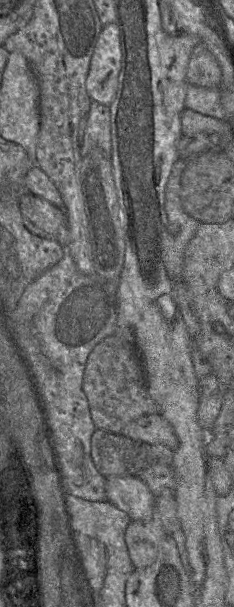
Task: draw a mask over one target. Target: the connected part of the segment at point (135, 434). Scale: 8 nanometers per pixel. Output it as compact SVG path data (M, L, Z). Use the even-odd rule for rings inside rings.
M160 414L144 415L131 421L121 435L151 445L164 445L171 450L179 444L173 427Z

